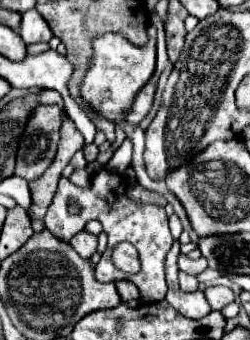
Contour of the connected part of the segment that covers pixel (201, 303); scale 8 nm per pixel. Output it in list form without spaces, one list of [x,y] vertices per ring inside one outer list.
[[[174,241],[166,257],[166,281],[168,281],[166,301],[184,317],[204,317],[212,311],[212,307],[206,301],[206,295],[201,290],[182,293],[178,287],[178,267],[176,267],[178,255],[180,255],[180,243]]]

